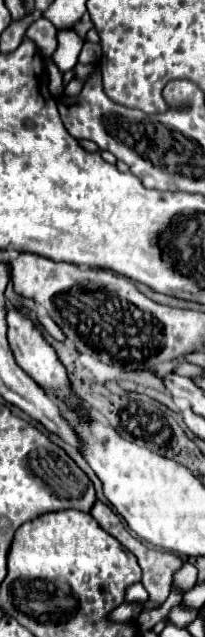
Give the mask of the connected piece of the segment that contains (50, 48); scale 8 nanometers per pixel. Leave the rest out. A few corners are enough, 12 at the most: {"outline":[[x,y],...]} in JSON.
{"outline":[[43,16],[31,22],[27,36],[43,56],[57,50],[57,28]]}

